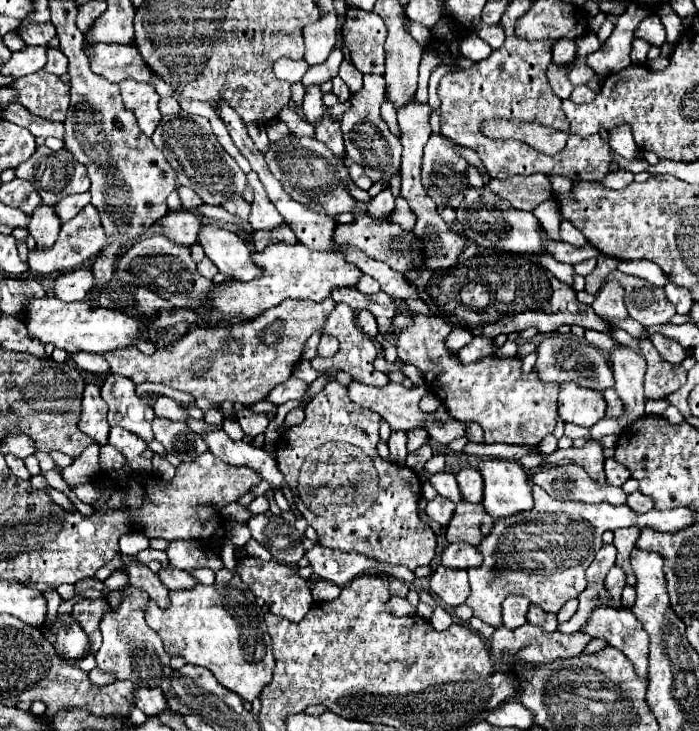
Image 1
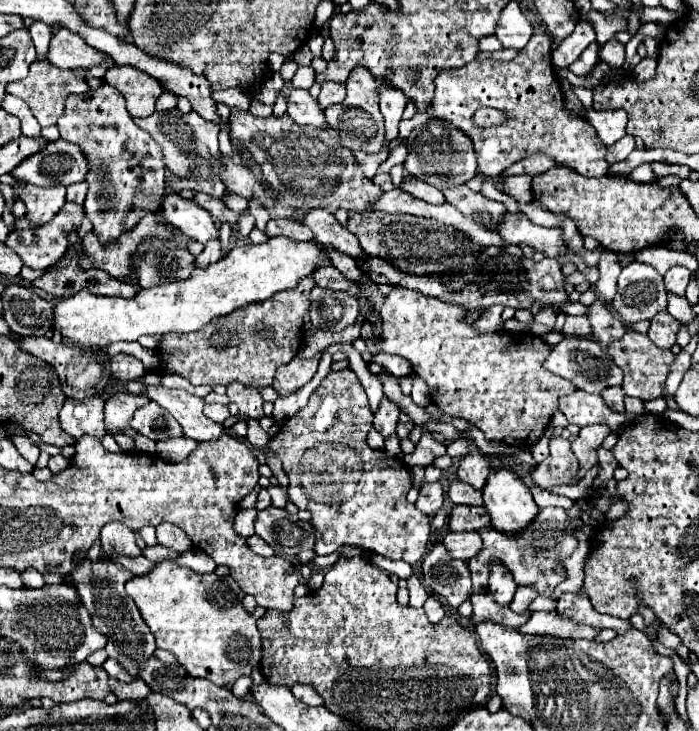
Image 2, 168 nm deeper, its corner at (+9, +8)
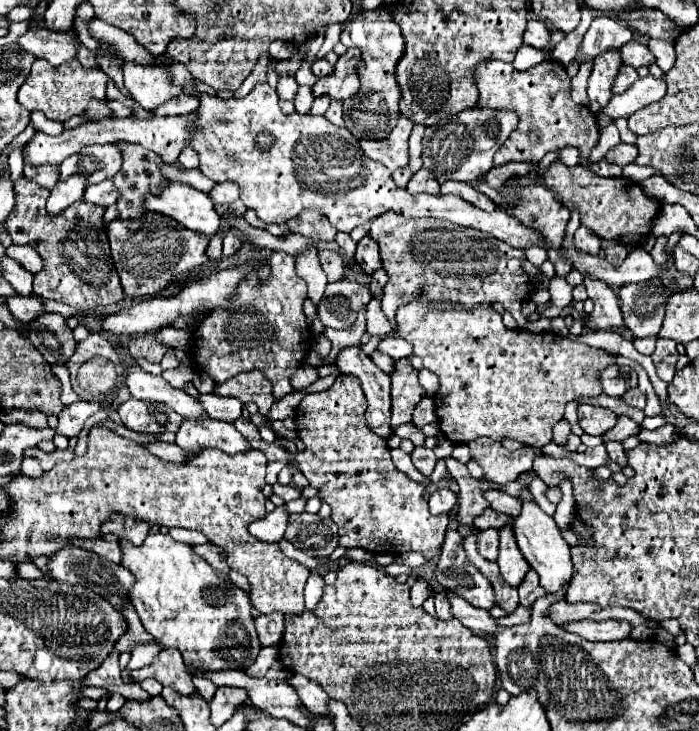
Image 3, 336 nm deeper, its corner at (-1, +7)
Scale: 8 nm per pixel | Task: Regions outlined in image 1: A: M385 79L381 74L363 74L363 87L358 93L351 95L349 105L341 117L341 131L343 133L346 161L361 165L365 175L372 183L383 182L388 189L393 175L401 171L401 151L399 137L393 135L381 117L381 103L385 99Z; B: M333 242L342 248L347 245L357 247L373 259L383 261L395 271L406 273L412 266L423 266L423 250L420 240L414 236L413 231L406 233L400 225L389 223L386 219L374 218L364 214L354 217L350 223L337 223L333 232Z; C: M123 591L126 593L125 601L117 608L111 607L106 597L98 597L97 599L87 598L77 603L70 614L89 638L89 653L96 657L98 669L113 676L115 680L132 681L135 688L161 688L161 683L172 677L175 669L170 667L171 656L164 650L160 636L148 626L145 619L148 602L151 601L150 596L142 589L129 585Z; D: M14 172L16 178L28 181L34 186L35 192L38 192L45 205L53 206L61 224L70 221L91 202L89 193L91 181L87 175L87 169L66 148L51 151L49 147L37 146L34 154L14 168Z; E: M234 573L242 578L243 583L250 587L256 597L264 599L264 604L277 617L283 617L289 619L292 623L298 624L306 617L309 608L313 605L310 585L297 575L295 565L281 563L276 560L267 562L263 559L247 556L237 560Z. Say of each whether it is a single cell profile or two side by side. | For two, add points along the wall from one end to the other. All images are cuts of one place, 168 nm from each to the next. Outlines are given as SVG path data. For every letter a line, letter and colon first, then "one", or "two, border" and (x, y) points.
A: one
B: one
C: two, border (112, 607), (100, 617), (98, 627), (102, 642), (99, 649), (93, 654)
D: two, border (88, 192), (69, 194), (53, 206)
E: one

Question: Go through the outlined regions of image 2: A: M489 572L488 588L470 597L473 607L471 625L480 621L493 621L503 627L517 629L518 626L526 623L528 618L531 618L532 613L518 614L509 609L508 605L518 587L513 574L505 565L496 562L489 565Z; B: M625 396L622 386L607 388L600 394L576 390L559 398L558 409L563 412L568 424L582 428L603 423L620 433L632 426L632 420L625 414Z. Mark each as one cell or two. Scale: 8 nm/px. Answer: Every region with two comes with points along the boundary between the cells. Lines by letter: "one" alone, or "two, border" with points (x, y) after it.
A: two, border (486, 589), (492, 594), (492, 598), (496, 602), (507, 606)
B: two, border (600, 393), (604, 402), (611, 409), (624, 412)

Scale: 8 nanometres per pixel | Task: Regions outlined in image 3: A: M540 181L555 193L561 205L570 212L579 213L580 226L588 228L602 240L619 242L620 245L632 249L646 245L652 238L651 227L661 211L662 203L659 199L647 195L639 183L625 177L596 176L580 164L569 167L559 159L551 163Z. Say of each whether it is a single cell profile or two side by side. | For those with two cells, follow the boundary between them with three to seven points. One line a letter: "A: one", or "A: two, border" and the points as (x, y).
A: one

